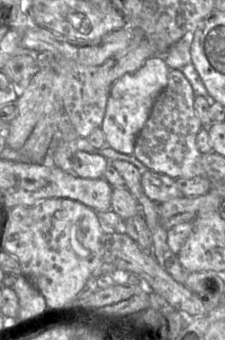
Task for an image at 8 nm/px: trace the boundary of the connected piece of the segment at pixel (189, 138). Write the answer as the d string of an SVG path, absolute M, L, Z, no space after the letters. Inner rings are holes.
M170 69L168 84L157 96L150 115L138 133L134 155L149 170L177 178L208 177L201 165L202 153L196 146L196 137L202 123L194 109L195 93L193 88L178 69Z

